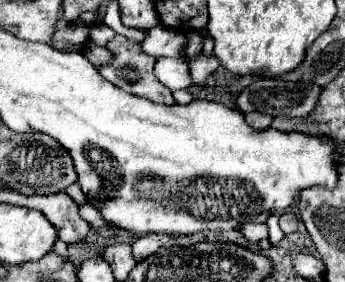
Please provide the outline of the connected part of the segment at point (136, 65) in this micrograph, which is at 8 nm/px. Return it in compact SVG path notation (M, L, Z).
M116 35L112 41L108 41L106 47L108 47L108 49L114 53L114 57L116 57L116 59L112 61L112 65L100 69L100 75L102 75L106 81L110 81L112 85L124 89L124 91L130 93L130 95L144 97L144 99L154 101L154 103L164 103L164 105L174 105L174 103L176 103L174 97L172 97L172 91L170 91L168 87L164 87L164 85L156 79L156 75L154 75L154 63L156 63L156 59L152 59L150 55L146 55L146 53L140 49L140 45L138 45L136 41L130 41L130 39L126 39L126 37Z

